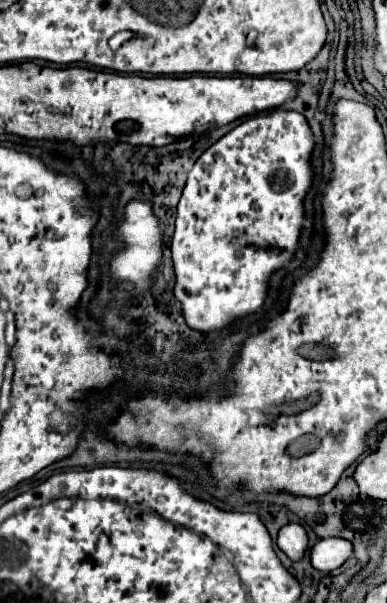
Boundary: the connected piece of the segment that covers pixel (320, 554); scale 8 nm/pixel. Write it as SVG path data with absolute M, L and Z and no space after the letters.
M330 537L330 539L320 539L312 549L310 549L310 559L312 565L322 571L330 573L344 565L354 555L354 545L346 539L340 537Z

